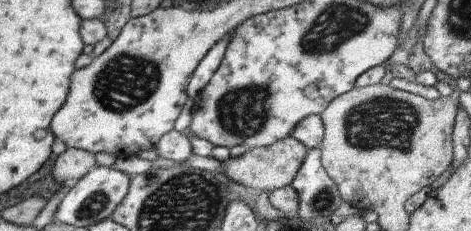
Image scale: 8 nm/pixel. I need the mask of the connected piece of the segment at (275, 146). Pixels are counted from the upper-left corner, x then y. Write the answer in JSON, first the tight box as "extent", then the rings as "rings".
{"extent":[221,137,308,191],"rings":[[[285,137],[276,140],[273,144],[264,147],[253,147],[238,157],[229,157],[227,161],[221,161],[221,175],[223,180],[249,187],[255,190],[267,191],[287,186],[291,184],[293,177],[297,174],[297,169],[305,160],[308,148],[293,137]]]}

